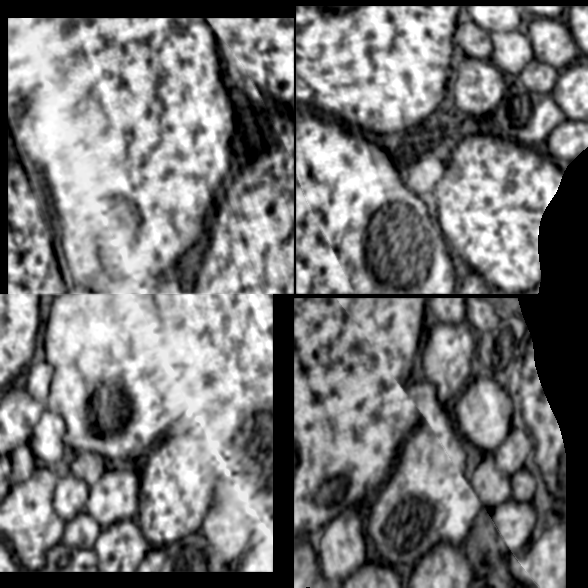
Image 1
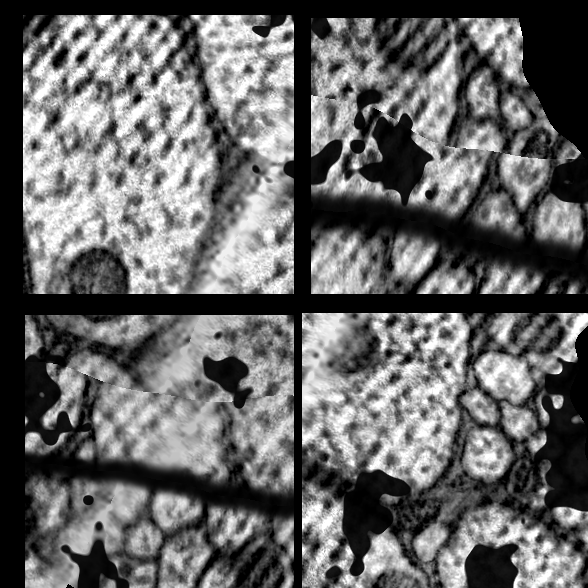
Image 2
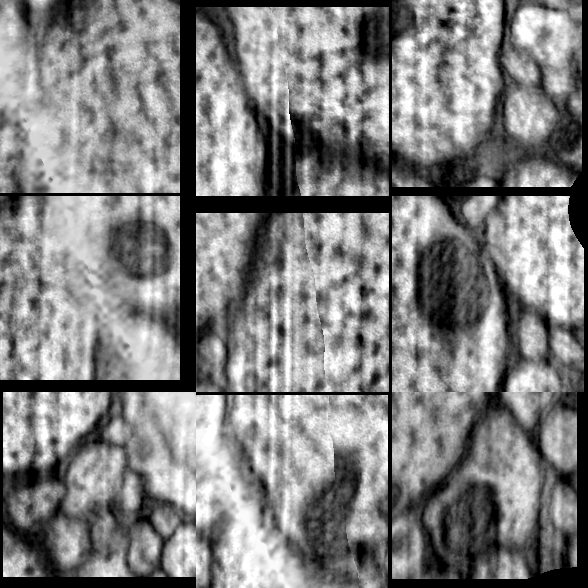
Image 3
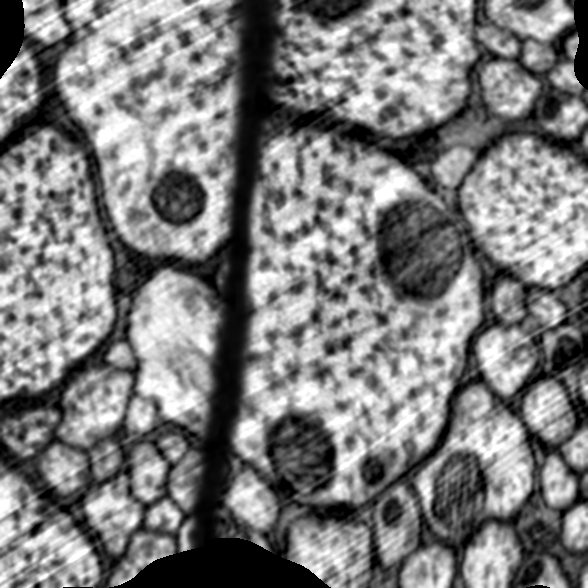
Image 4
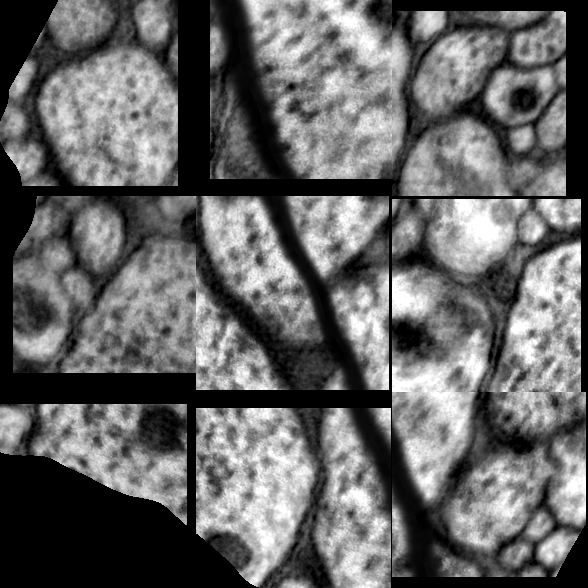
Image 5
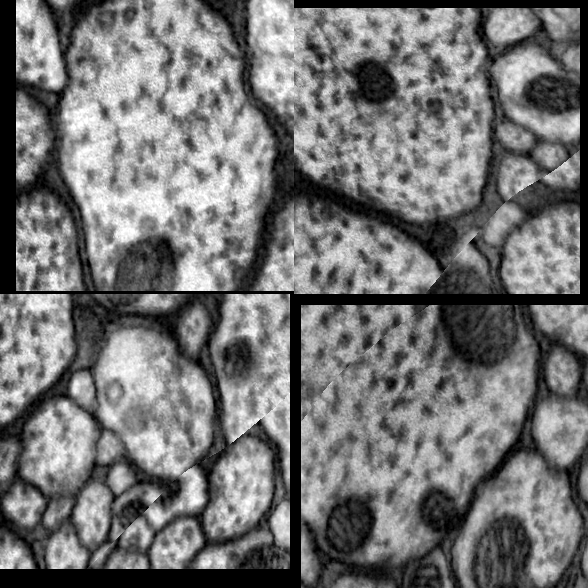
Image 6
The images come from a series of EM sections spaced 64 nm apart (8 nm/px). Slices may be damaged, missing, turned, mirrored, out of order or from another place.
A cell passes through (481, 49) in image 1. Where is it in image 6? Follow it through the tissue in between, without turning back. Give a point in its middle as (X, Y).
(515, 141)

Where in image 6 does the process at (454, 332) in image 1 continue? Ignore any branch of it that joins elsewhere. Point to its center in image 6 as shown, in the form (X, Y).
(561, 430)

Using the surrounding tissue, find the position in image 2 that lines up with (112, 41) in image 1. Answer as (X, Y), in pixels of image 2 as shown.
(99, 72)

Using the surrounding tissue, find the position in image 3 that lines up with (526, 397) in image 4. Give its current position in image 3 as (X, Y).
(548, 430)

